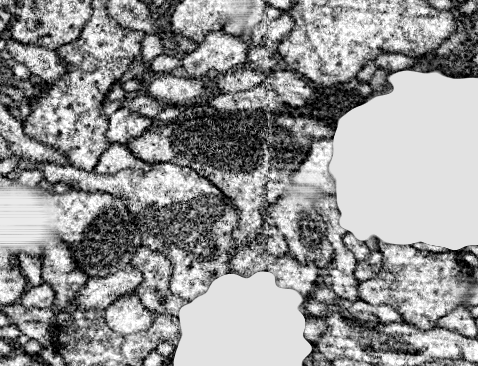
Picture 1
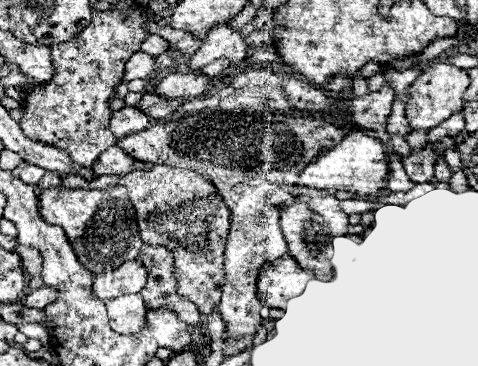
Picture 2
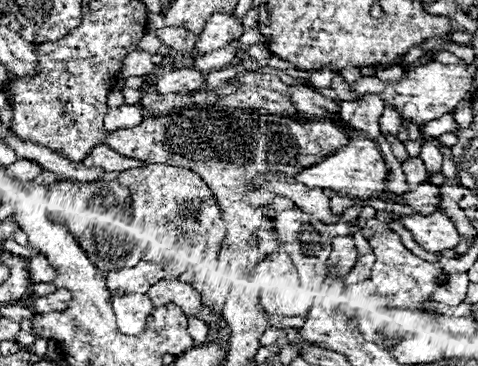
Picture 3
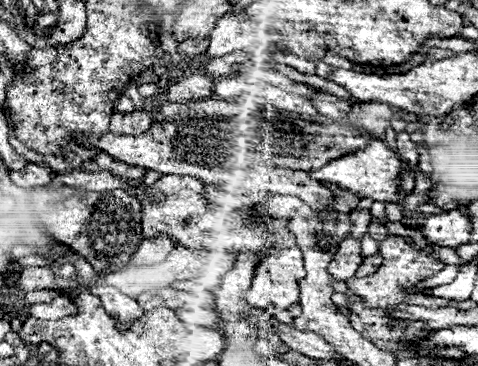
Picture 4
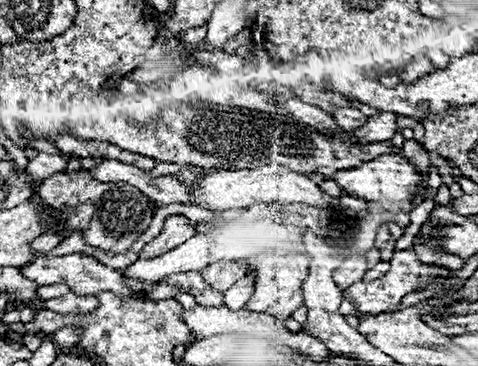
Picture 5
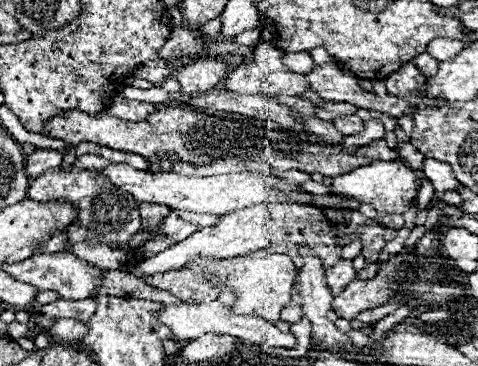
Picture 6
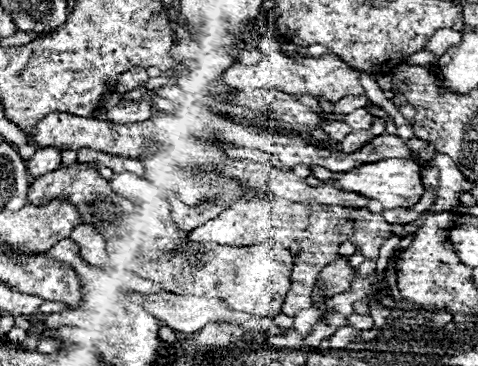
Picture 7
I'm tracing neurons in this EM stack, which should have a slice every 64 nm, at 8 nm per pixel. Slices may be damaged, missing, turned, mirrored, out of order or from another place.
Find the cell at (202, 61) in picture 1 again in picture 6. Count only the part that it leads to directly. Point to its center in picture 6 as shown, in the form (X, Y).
(241, 15)

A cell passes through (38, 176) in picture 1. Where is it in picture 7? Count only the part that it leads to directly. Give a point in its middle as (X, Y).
(47, 159)

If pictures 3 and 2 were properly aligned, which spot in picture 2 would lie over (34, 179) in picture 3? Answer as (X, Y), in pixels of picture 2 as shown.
(41, 180)

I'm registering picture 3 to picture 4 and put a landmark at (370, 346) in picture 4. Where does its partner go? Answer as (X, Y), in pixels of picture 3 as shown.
(376, 355)

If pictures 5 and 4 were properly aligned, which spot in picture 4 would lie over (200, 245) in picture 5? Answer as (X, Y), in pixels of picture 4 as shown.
(191, 253)

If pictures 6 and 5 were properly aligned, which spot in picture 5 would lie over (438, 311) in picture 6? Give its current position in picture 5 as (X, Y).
(447, 310)

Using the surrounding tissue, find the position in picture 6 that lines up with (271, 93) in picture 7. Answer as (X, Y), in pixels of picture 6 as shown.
(269, 99)

